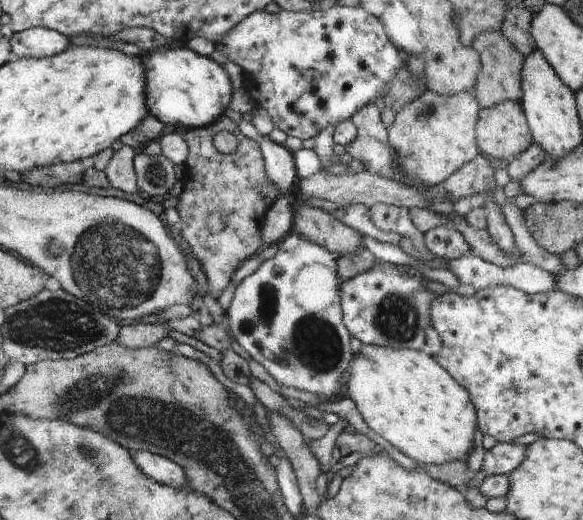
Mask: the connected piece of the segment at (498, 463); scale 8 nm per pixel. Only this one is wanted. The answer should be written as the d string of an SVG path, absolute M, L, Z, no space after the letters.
M497 442L490 450L486 450L482 466L485 476L509 475L522 462L526 447L522 444Z

